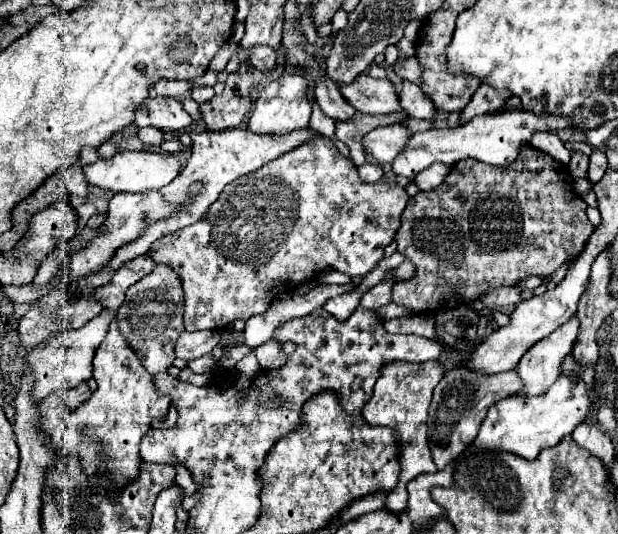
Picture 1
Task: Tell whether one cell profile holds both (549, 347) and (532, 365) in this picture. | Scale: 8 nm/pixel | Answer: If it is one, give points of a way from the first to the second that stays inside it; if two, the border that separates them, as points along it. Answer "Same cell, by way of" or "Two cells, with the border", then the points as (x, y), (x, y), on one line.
Same cell, by way of (538, 354)

